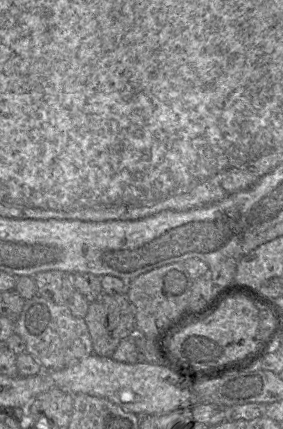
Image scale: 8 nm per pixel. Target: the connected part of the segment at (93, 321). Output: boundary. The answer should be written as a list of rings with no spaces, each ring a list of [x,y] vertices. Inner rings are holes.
[[[101,295],[90,303],[84,320],[88,325],[94,354],[100,357],[111,357],[120,342],[136,330],[134,306],[127,295]]]

